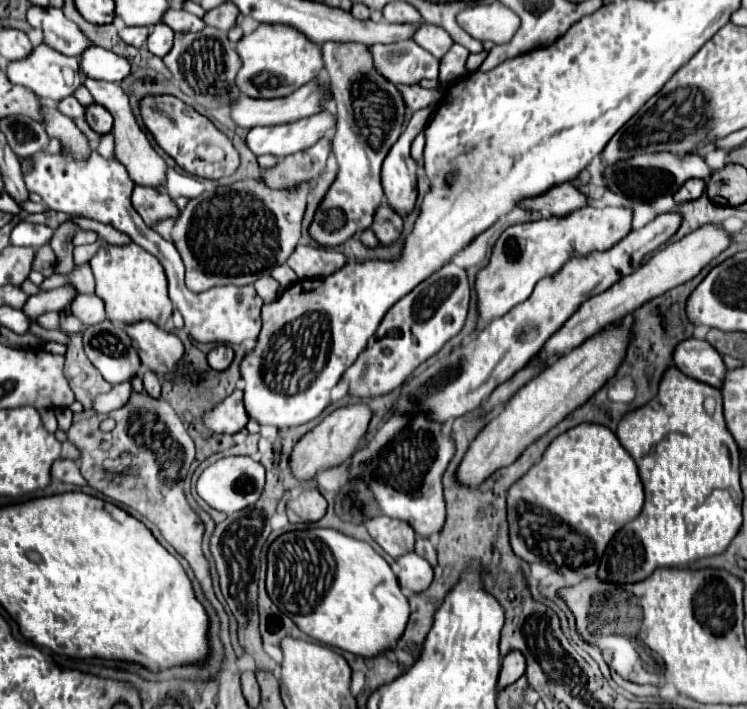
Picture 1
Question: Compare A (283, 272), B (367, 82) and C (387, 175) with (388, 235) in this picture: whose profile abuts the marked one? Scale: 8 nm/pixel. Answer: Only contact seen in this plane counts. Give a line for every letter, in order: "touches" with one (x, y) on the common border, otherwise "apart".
A: apart
B: touches (374, 213)
C: touches (393, 209)

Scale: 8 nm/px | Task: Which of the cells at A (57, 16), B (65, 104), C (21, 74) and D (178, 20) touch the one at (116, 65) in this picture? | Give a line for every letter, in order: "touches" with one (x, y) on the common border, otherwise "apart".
A: touches (84, 51)
B: apart
C: touches (78, 68)
D: apart

